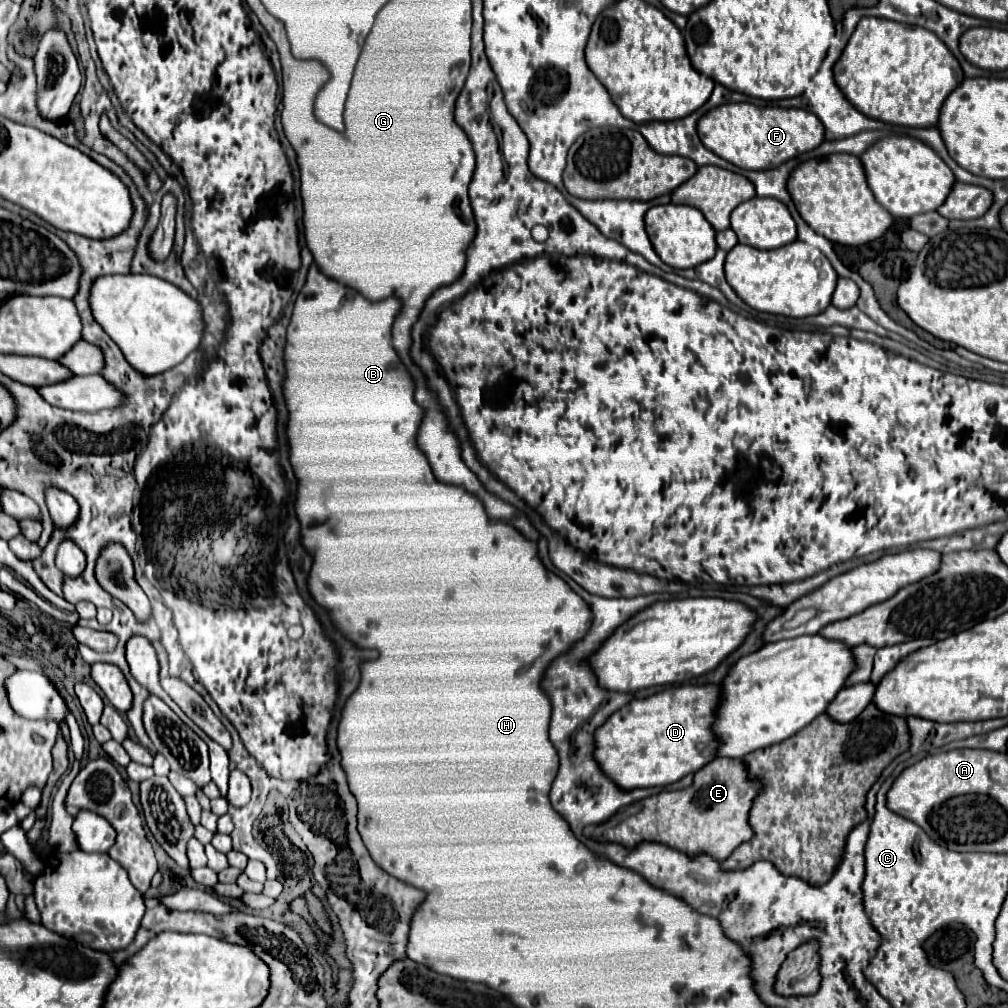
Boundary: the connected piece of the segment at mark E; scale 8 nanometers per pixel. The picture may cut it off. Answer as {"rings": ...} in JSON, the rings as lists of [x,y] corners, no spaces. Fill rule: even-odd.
{"rings":[[[715,758],[709,766],[695,772],[693,784],[675,790],[661,792],[643,800],[643,810],[635,816],[625,818],[615,828],[605,830],[603,842],[617,842],[625,848],[635,848],[637,844],[649,840],[665,844],[689,856],[707,854],[717,862],[723,862],[739,844],[753,838],[753,830],[747,824],[749,808],[761,784],[747,778],[747,768],[741,760]]]}

